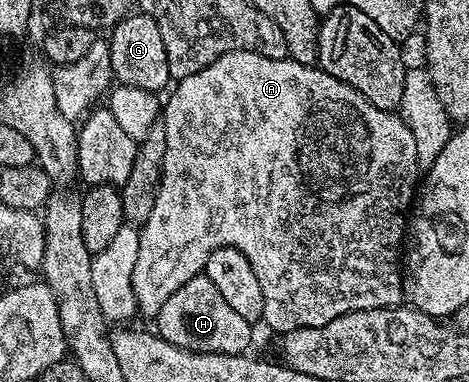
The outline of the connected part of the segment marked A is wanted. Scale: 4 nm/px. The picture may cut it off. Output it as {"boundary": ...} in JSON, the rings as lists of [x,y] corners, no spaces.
{"boundary":[[[254,50],[227,52],[208,64],[208,68],[200,68],[200,72],[192,76],[177,79],[169,94],[170,99],[165,99],[160,115],[164,128],[162,179],[156,192],[152,216],[148,216],[148,220],[140,226],[140,252],[136,252],[136,268],[132,272],[132,288],[136,292],[138,314],[141,317],[157,319],[160,308],[164,308],[164,300],[168,300],[176,288],[188,284],[188,280],[203,273],[208,256],[212,256],[212,252],[221,246],[235,246],[244,252],[244,256],[248,256],[248,264],[252,264],[260,279],[260,289],[264,292],[267,313],[265,325],[278,330],[279,335],[300,328],[323,326],[353,310],[403,305],[400,251],[404,246],[408,215],[420,182],[416,140],[412,140],[412,132],[403,118],[397,113],[376,108],[376,104],[368,104],[368,100],[364,100],[356,88],[336,80],[336,76],[317,65],[305,66],[289,56],[272,60],[268,56],[260,56]]]}

